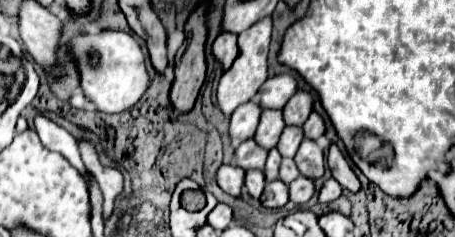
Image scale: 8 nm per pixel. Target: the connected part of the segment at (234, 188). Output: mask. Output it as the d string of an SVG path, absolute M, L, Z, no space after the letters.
M221 165L219 167L219 173L217 173L217 185L233 195L233 197L239 197L241 195L241 187L243 187L243 181L245 181L245 171L241 167L233 167L233 165Z

